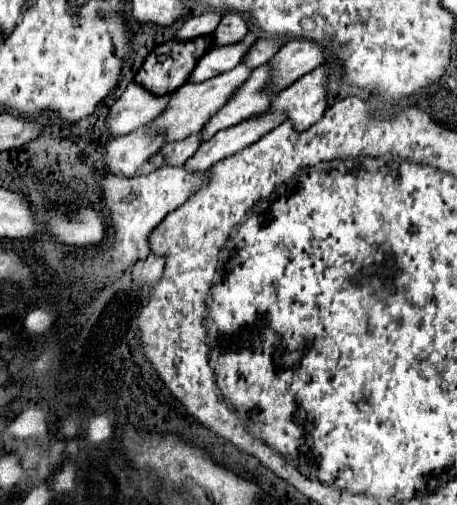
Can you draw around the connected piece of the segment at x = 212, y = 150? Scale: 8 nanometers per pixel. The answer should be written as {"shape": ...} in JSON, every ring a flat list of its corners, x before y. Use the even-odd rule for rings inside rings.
{"shape":[[263,113,235,127,223,129,217,135,213,135,209,141,201,143,197,153,187,159,185,169,191,169,191,173,205,173,215,161,227,159,243,151,245,147,259,141,259,137,263,137,265,133,269,133,269,129,277,127,283,121,285,121,283,113,271,113,271,115]]}

